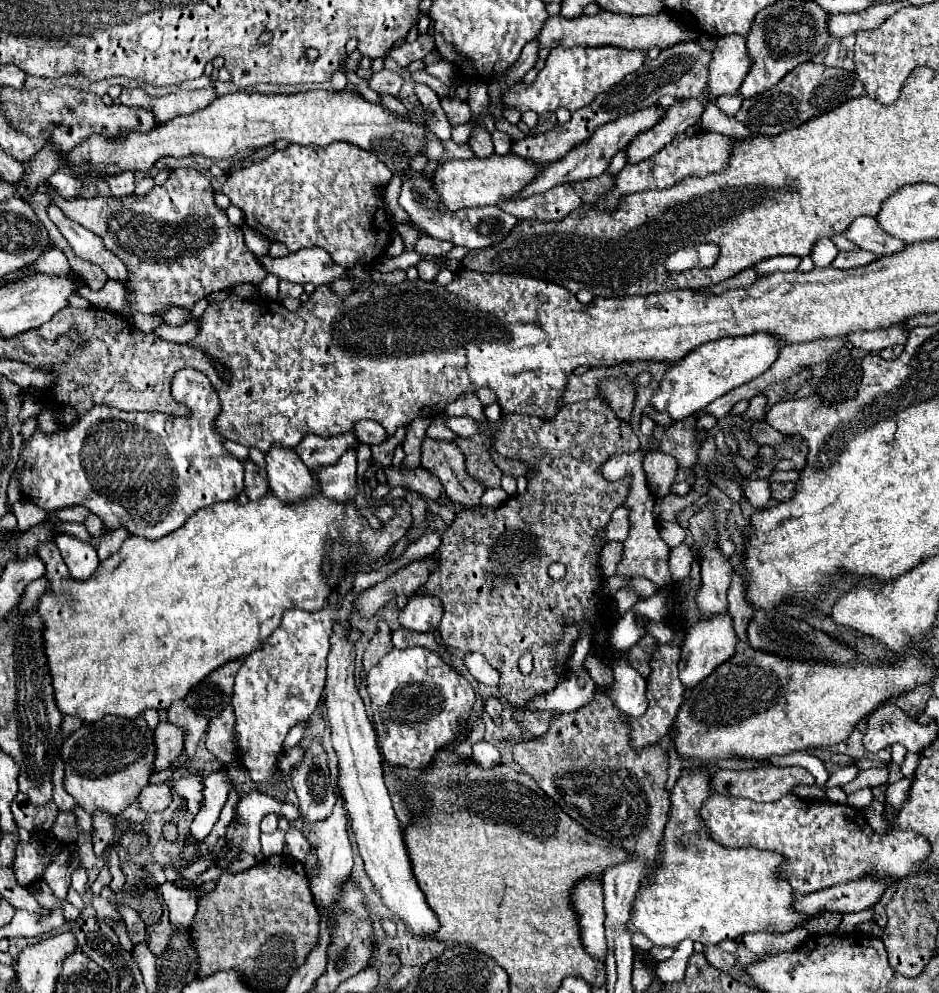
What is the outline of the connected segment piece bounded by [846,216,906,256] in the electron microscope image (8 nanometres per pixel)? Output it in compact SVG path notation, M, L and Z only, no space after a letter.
M876 216L856 218L846 230L846 238L850 242L858 244L862 250L882 254L882 256L890 256L890 254L902 252L906 248L906 244L902 240L898 240L890 234L884 234L884 230L878 226Z

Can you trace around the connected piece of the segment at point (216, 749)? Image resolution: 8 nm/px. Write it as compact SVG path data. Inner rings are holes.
M226 708L220 716L216 716L208 722L206 750L224 764L230 764L236 760L236 736L234 736L232 708Z

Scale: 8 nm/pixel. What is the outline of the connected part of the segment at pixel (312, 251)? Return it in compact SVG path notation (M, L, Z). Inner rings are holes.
M306 248L282 258L266 256L258 260L262 260L262 266L266 266L268 274L274 274L278 280L288 280L296 284L312 282L314 286L320 286L342 276L348 276L348 278L354 276L358 280L370 278L370 272L364 266L354 266L354 270L344 270L336 266L330 254L322 248Z

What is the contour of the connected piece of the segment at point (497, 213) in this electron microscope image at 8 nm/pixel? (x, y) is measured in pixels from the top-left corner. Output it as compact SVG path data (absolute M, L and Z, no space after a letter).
M408 170L408 174L402 180L402 192L400 192L400 208L408 214L410 222L420 228L422 234L436 240L448 240L454 246L478 250L502 242L502 238L506 238L510 230L516 226L518 218L502 212L498 206L466 208L466 210L456 210L454 214L450 214L450 210L442 210L442 206L438 206L438 198L434 198L434 188L430 186L430 178L432 176L426 176L422 172Z

